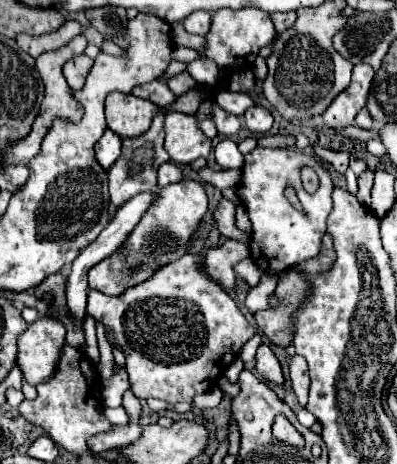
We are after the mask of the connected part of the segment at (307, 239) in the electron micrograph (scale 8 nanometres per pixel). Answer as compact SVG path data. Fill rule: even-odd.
M252 149L242 165L242 179L236 187L236 193L240 197L240 203L248 211L250 223L252 223L252 235L250 235L250 259L268 275L278 275L282 271L288 271L290 267L314 259L320 253L322 235L326 233L326 217L332 211L332 179L330 173L322 167L316 155L306 155L302 151L294 149ZM310 165L318 177L320 187L316 193L306 193L300 181L300 167ZM292 185L296 189L296 195L300 199L302 211L294 209L290 201L284 197L284 189Z

